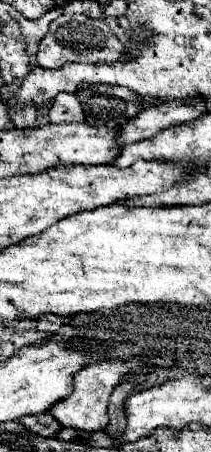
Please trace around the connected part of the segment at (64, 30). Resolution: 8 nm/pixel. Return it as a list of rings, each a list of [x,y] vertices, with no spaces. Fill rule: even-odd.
[[[59,16],[51,22],[51,30],[39,40],[37,64],[41,68],[61,68],[65,62],[115,62],[125,56],[123,44],[111,34],[107,24],[87,16]]]

